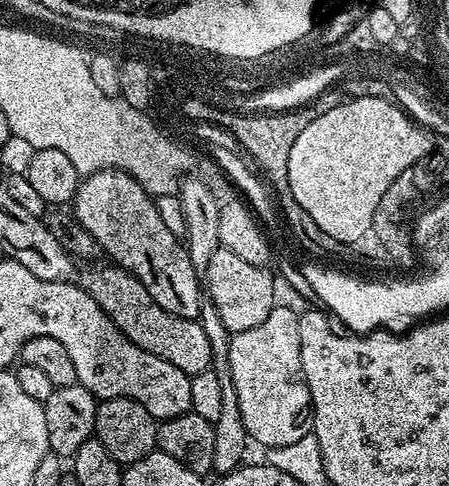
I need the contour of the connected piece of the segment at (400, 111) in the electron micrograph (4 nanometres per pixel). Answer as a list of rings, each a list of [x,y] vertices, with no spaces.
[[[380,95],[355,96],[345,100],[339,106],[328,108],[319,114],[319,118],[315,118],[315,122],[307,122],[307,126],[299,133],[299,138],[295,138],[295,146],[291,146],[291,158],[287,158],[287,178],[291,182],[291,194],[295,194],[295,202],[299,202],[306,216],[322,228],[323,234],[339,234],[341,244],[344,240],[355,240],[358,230],[367,226],[367,214],[373,209],[375,194],[380,194],[383,186],[389,184],[393,176],[397,176],[397,171],[405,167],[407,161],[415,159],[415,154],[422,153],[427,144],[427,141],[423,139],[425,131],[426,129],[416,123],[402,107],[391,100],[384,100]]]

